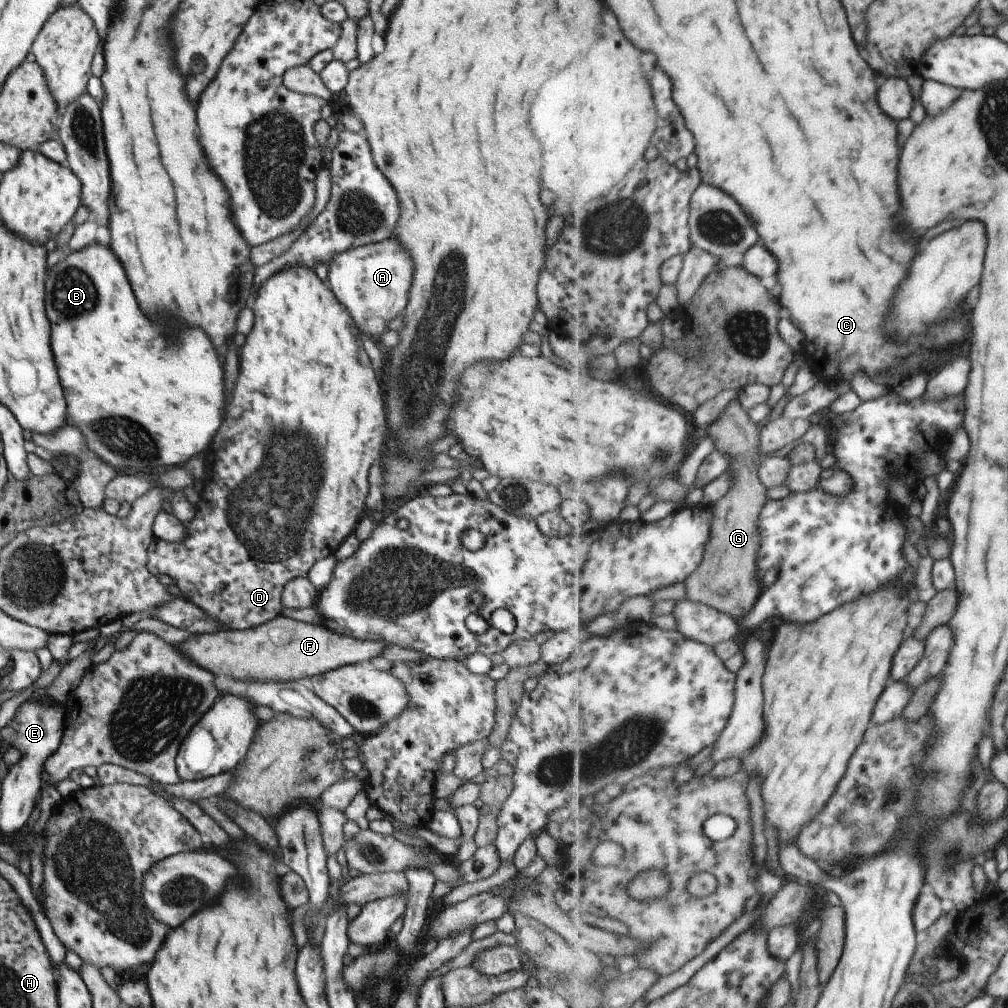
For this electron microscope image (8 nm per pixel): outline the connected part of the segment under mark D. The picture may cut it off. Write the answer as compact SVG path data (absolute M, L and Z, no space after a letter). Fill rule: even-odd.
M297 264L293 268L283 268L281 272L275 272L271 278L267 278L259 286L251 310L253 310L253 328L247 334L245 344L239 352L241 372L237 374L233 394L225 408L225 418L221 422L221 428L217 428L217 434L213 436L209 444L209 452L205 456L207 462L203 468L205 470L203 472L203 478L205 478L203 494L227 494L227 496L199 498L195 506L195 518L182 524L185 538L181 542L164 542L152 538L146 551L147 571L169 576L174 581L175 587L189 598L189 602L209 612L213 618L217 618L221 624L229 628L251 628L261 622L267 623L267 620L277 618L281 614L280 595L285 584L289 583L289 580L306 577L316 561L335 555L343 540L354 532L358 522L363 518L368 489L368 471L371 464L381 458L383 440L385 440L385 418L383 418L385 414L381 408L379 384L375 382L369 358L361 348L361 340L357 336L358 331L353 320L350 320L349 314L335 299L335 296L323 286L323 282L314 274L314 270L301 268L301 264ZM225 506L227 506L227 514L233 514L231 518L233 530L227 522Z

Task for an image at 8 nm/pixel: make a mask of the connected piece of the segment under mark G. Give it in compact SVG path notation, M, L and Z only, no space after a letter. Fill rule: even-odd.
M739 399L733 400L725 408L725 412L709 428L706 428L708 436L716 445L716 450L721 450L731 456L730 472L733 486L722 499L712 504L716 514L713 516L712 522L712 539L709 540L708 547L705 548L704 560L701 562L700 568L697 568L697 571L684 582L688 600L703 603L719 612L729 614L737 622L741 622L743 617L753 611L760 600L759 594L761 594L761 586L757 580L757 572L759 572L757 558L759 558L759 550L761 550L759 548L761 546L759 516L768 500L767 488L763 486L763 482L757 476L757 470L760 467L759 452L762 428L757 422L751 420L749 413L745 412L743 406L739 404Z

